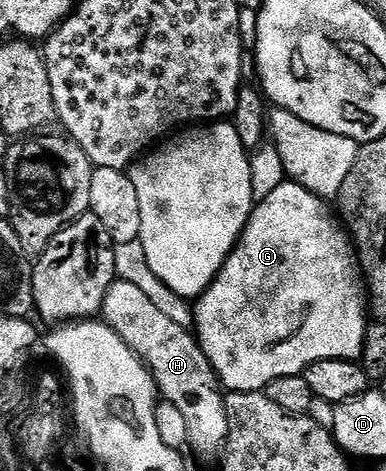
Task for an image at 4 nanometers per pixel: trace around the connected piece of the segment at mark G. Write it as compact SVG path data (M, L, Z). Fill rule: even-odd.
M286 182L279 190L267 194L267 198L254 207L241 237L237 239L237 247L225 260L225 265L219 270L213 284L202 296L196 297L193 309L195 335L203 354L211 362L213 371L222 389L229 392L259 392L265 389L275 378L284 376L300 376L307 366L324 360L357 360L365 347L365 329L367 327L367 296L363 291L363 273L357 258L357 249L345 225L335 215L334 209L329 208L324 199L311 194L303 186Z

